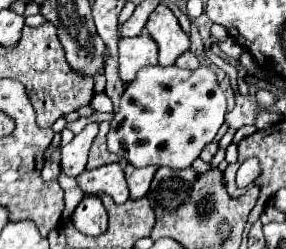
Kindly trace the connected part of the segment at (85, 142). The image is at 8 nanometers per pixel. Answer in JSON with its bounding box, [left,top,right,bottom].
[62,122,98,176]

